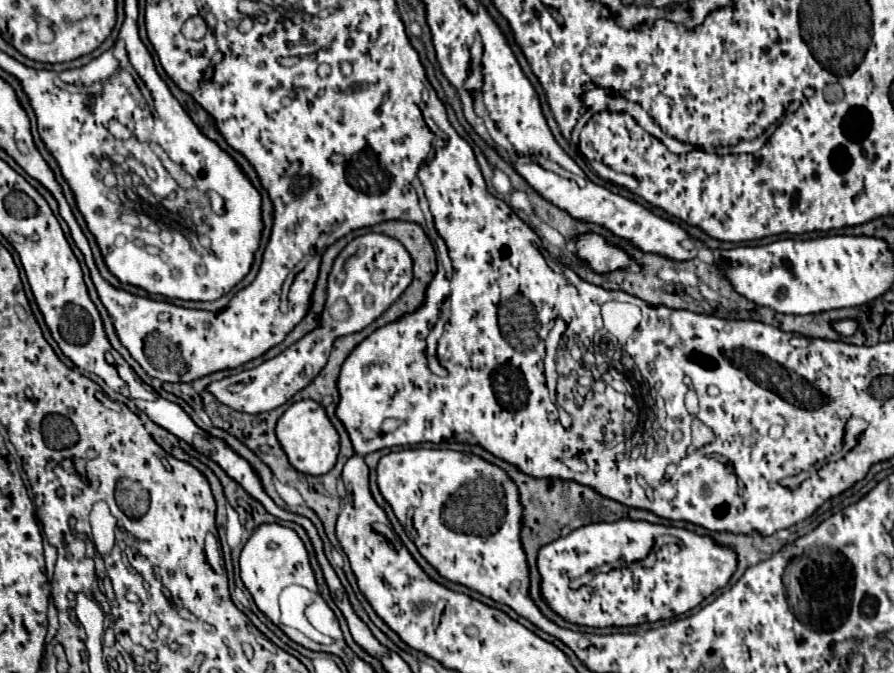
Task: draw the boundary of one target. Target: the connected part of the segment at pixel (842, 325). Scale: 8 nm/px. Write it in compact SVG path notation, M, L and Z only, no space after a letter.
M844 319L844 321L834 321L832 323L832 327L840 333L840 335L852 335L854 331L856 331L856 321L852 321L852 319Z

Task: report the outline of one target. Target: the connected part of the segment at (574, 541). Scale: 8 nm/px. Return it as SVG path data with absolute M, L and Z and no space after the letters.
M620 519L614 523L592 523L592 525L574 529L570 535L560 537L558 541L552 541L552 545L544 545L544 549L540 549L540 553L538 553L538 571L542 575L542 595L544 595L546 603L566 621L578 623L578 625L588 625L588 627L630 627L630 625L640 625L644 621L652 623L652 621L682 615L682 613L694 609L696 605L700 605L714 591L722 589L734 575L736 565L738 565L736 553L730 548L719 545L709 535L696 535L688 529L680 529L680 527L672 527L672 525L656 525L656 523L648 523L648 521L632 521L632 519Z

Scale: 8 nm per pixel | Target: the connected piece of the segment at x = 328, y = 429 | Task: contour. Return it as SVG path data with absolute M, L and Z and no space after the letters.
M304 399L290 405L286 413L278 419L276 437L282 443L282 449L286 451L292 467L298 469L300 473L324 475L336 465L338 453L340 453L340 435L318 401Z

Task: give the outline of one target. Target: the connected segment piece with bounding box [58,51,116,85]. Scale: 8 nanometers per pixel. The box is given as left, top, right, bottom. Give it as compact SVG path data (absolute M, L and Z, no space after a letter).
M112 51L102 53L100 57L92 59L88 65L80 67L80 69L70 69L70 71L62 71L58 77L66 83L76 83L76 85L86 85L86 83L94 83L94 81L104 81L112 75L116 67L116 59L112 55Z

